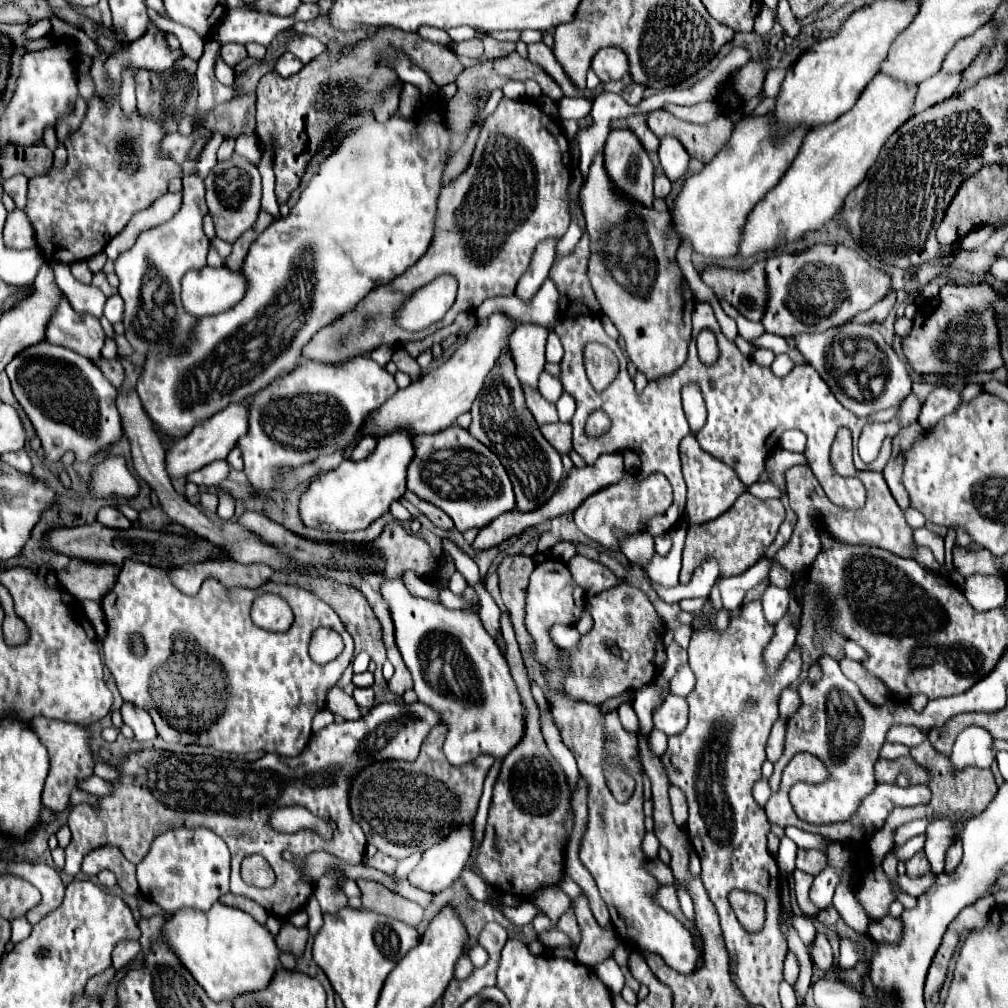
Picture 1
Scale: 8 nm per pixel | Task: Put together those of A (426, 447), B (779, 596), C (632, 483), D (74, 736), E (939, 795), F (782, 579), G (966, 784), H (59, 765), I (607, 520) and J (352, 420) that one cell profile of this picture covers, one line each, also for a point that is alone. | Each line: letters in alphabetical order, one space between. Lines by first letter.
A
B
C I
D H
E G
F
J

